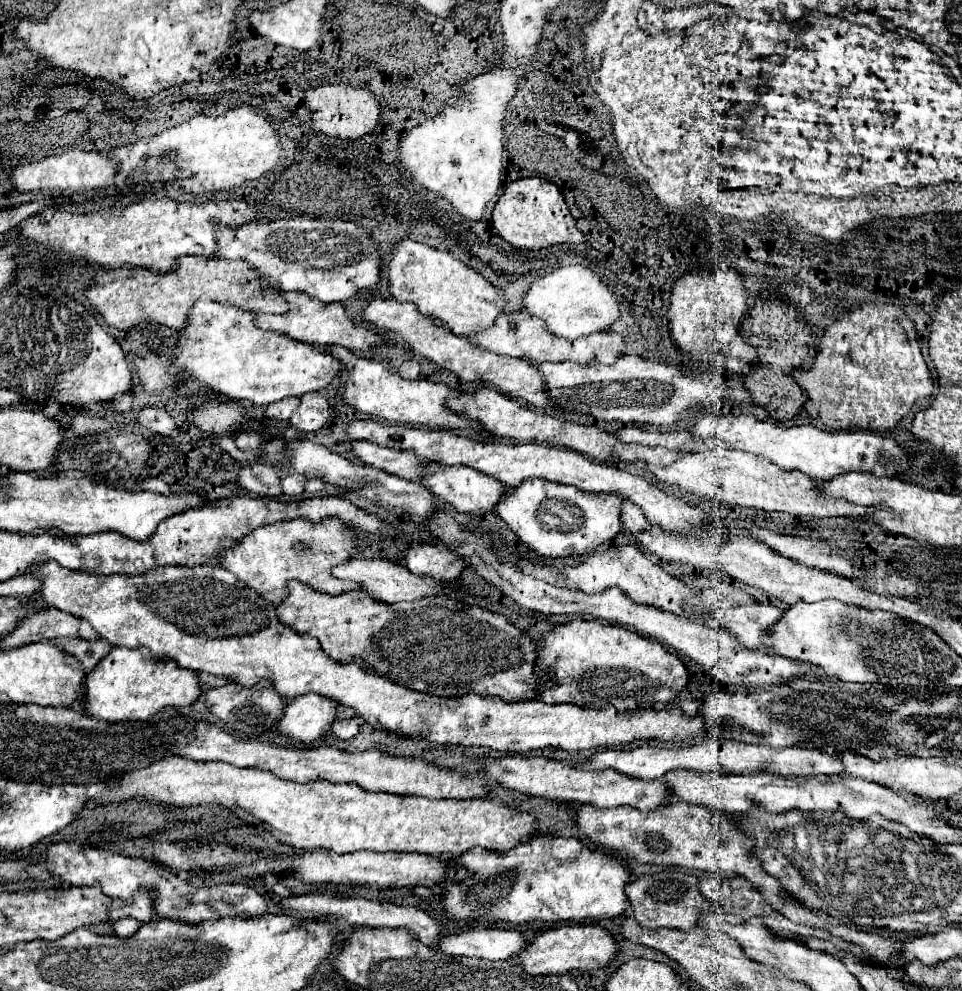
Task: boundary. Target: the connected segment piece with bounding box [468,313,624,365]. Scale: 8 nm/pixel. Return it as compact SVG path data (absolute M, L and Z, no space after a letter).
M510 313L510 315L500 315L496 319L496 325L468 337L474 345L480 345L488 351L510 355L510 357L520 357L520 359L532 359L536 363L560 363L560 361L570 361L578 365L586 365L590 361L600 361L600 363L614 363L620 355L624 355L624 337L612 331L600 331L590 337L580 337L580 339L560 339L552 335L546 327L544 321L524 315L524 313Z

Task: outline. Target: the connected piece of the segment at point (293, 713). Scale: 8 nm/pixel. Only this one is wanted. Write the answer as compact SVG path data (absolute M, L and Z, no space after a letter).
M308 693L300 699L292 699L274 727L300 743L312 743L330 729L332 721L336 719L338 705L340 703L334 699L324 699L322 695Z

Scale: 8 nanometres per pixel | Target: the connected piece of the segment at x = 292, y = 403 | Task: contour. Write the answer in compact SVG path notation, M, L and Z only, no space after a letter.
M288 397L288 399L280 399L272 405L268 405L266 415L272 419L280 419L280 421L288 421L290 415L294 413L294 409L300 405L300 397Z

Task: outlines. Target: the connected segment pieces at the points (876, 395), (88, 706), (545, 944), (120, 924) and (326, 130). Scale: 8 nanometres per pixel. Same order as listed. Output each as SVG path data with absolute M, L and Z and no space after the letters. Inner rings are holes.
M864 301L828 325L816 359L806 369L796 369L794 379L808 395L804 407L810 417L826 429L842 431L894 427L918 399L932 399L934 393L914 319L904 307L880 301ZM892 385L896 391L884 391Z
M114 647L96 667L92 673L86 677L86 701L80 705L84 713L96 719L104 721L140 721L156 715L164 707L186 707L196 703L202 697L202 687L196 677L196 671L182 669L176 661L172 659L156 659L146 653L146 647Z
M562 925L560 929L550 929L538 935L526 951L518 953L518 963L532 975L562 975L572 971L586 971L604 967L614 961L620 951L618 941L610 931L600 925Z
M120 919L120 921L114 921L110 925L114 927L118 937L132 937L138 931L140 921L136 921L136 919Z
M322 85L306 91L306 105L312 111L312 127L324 135L340 139L360 139L378 125L380 105L374 95L366 89L344 87L344 85Z

